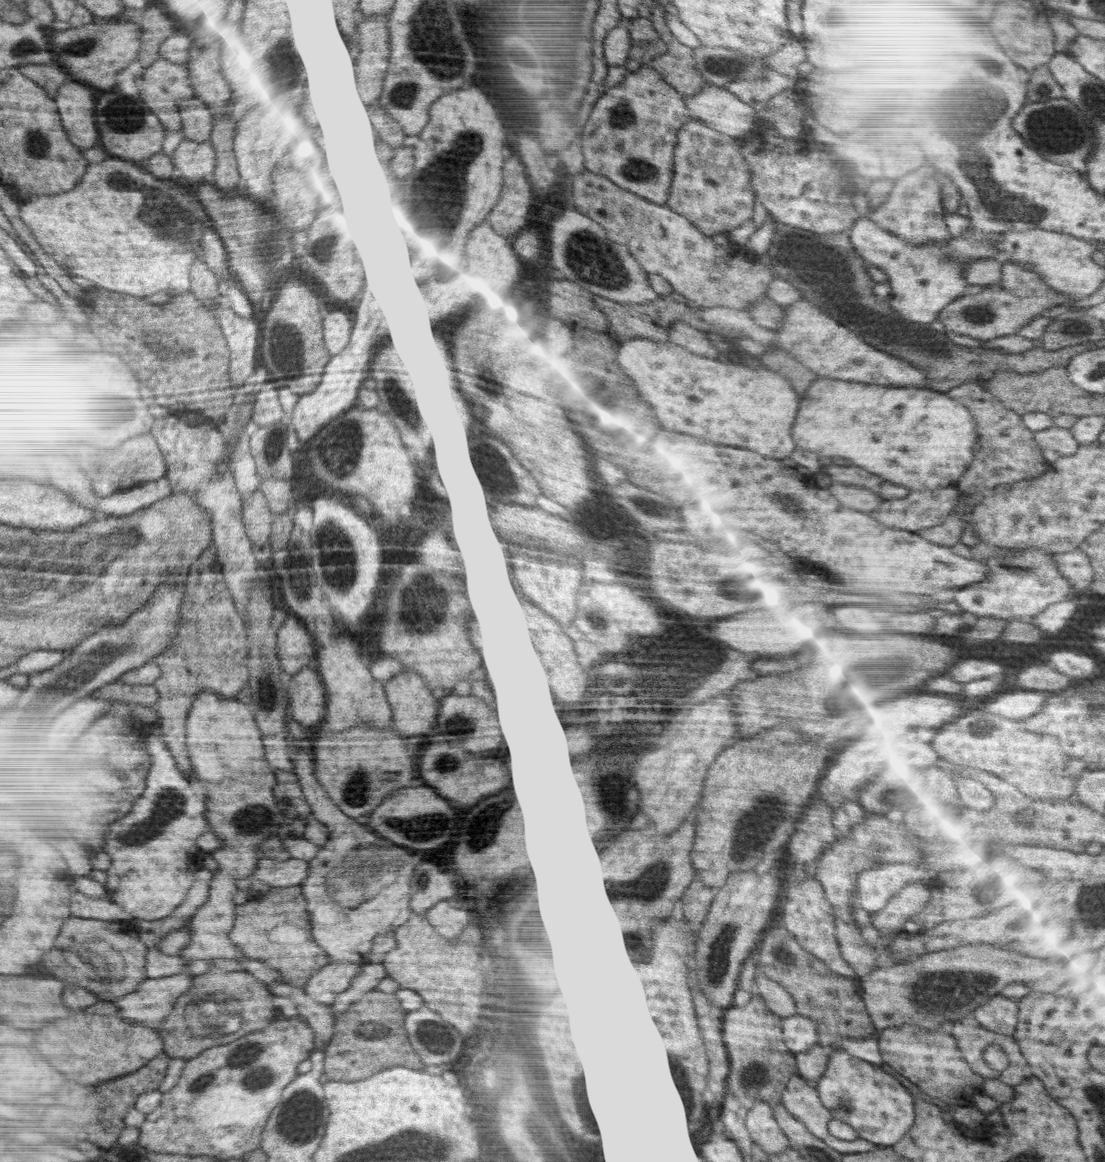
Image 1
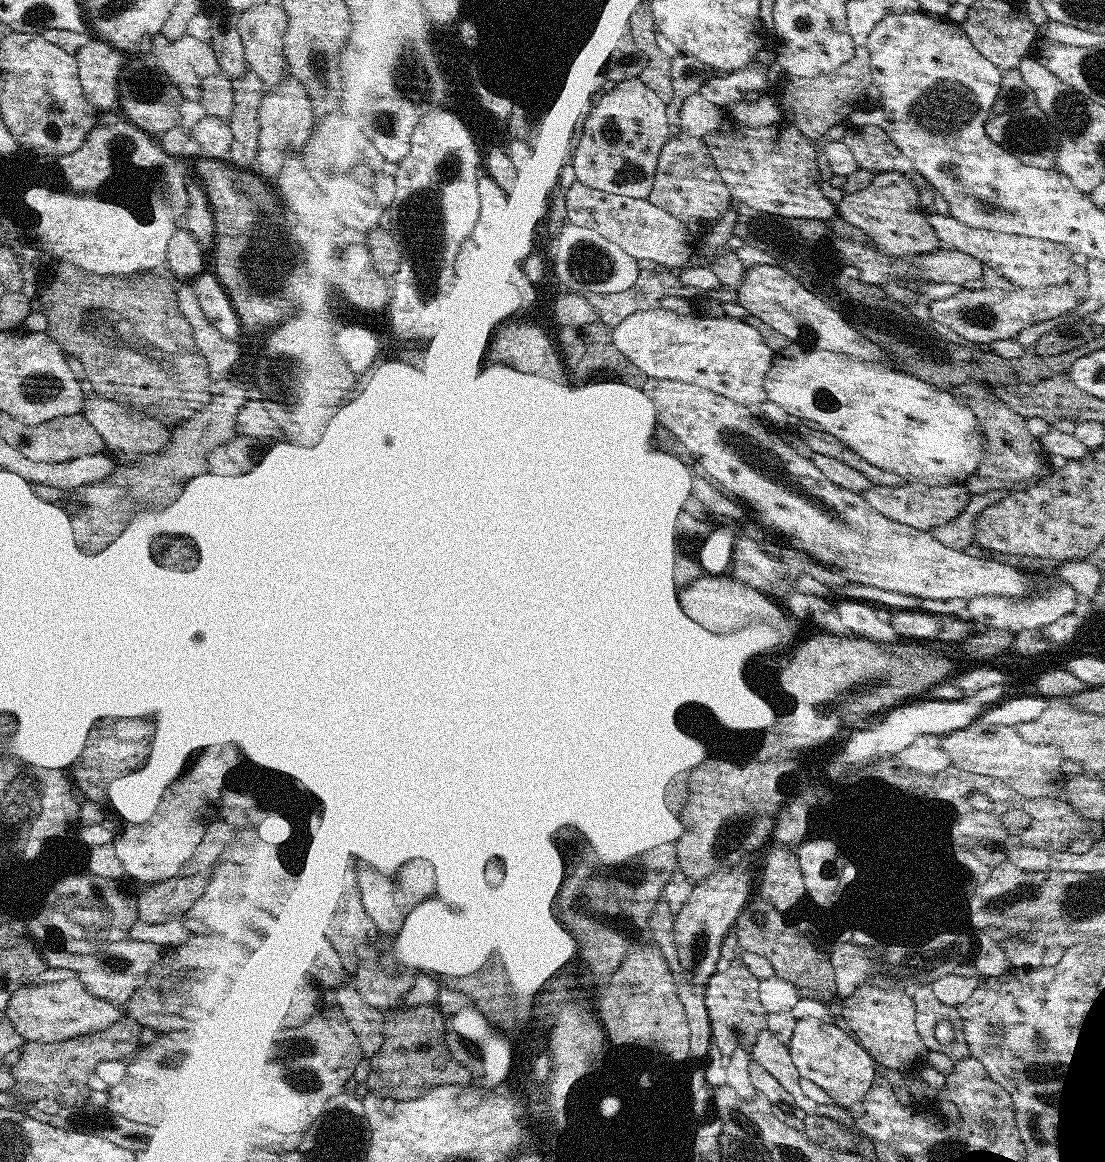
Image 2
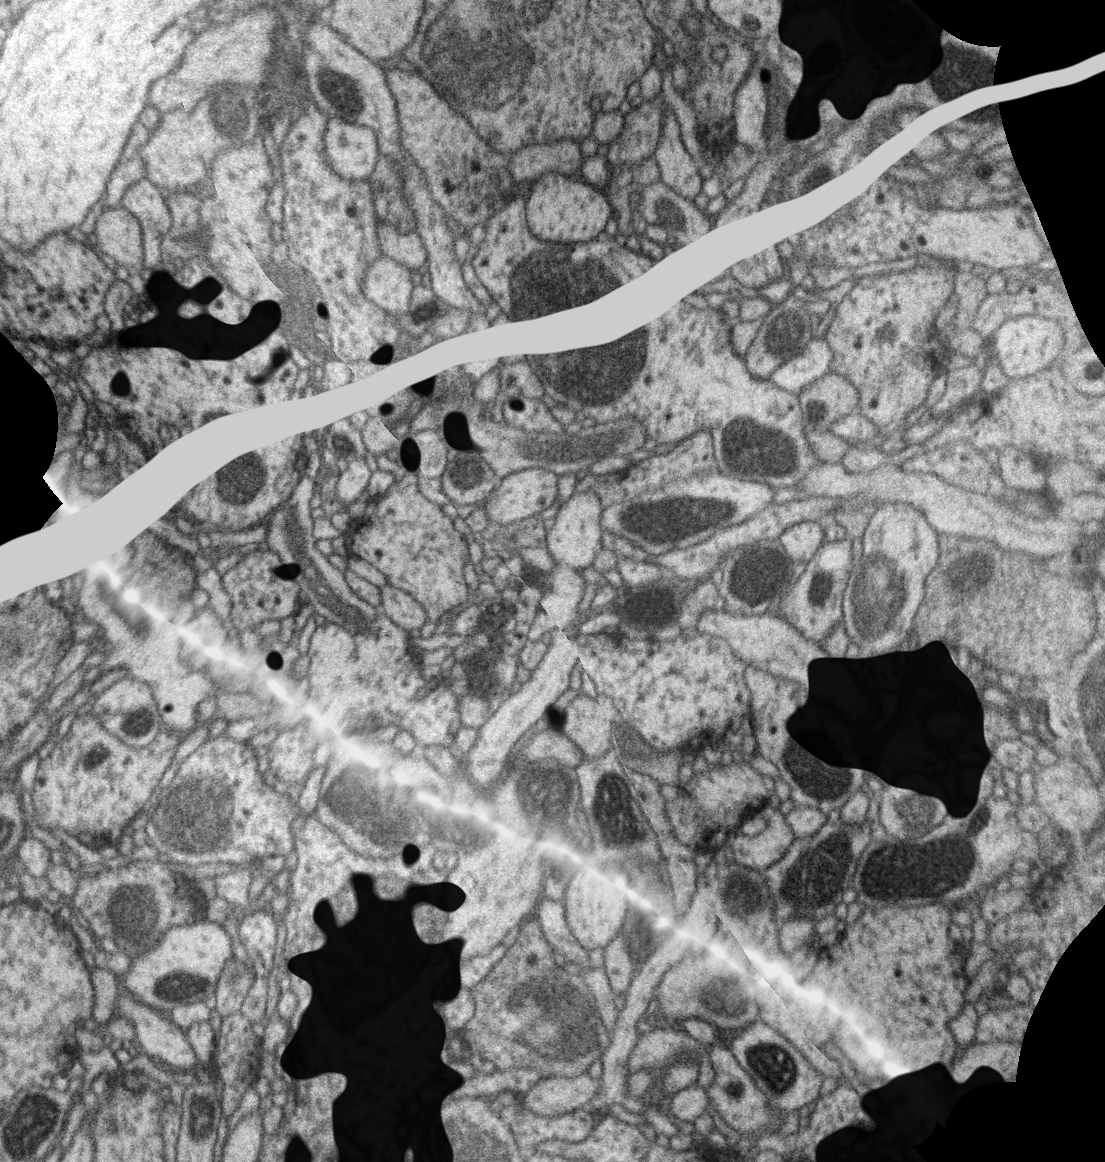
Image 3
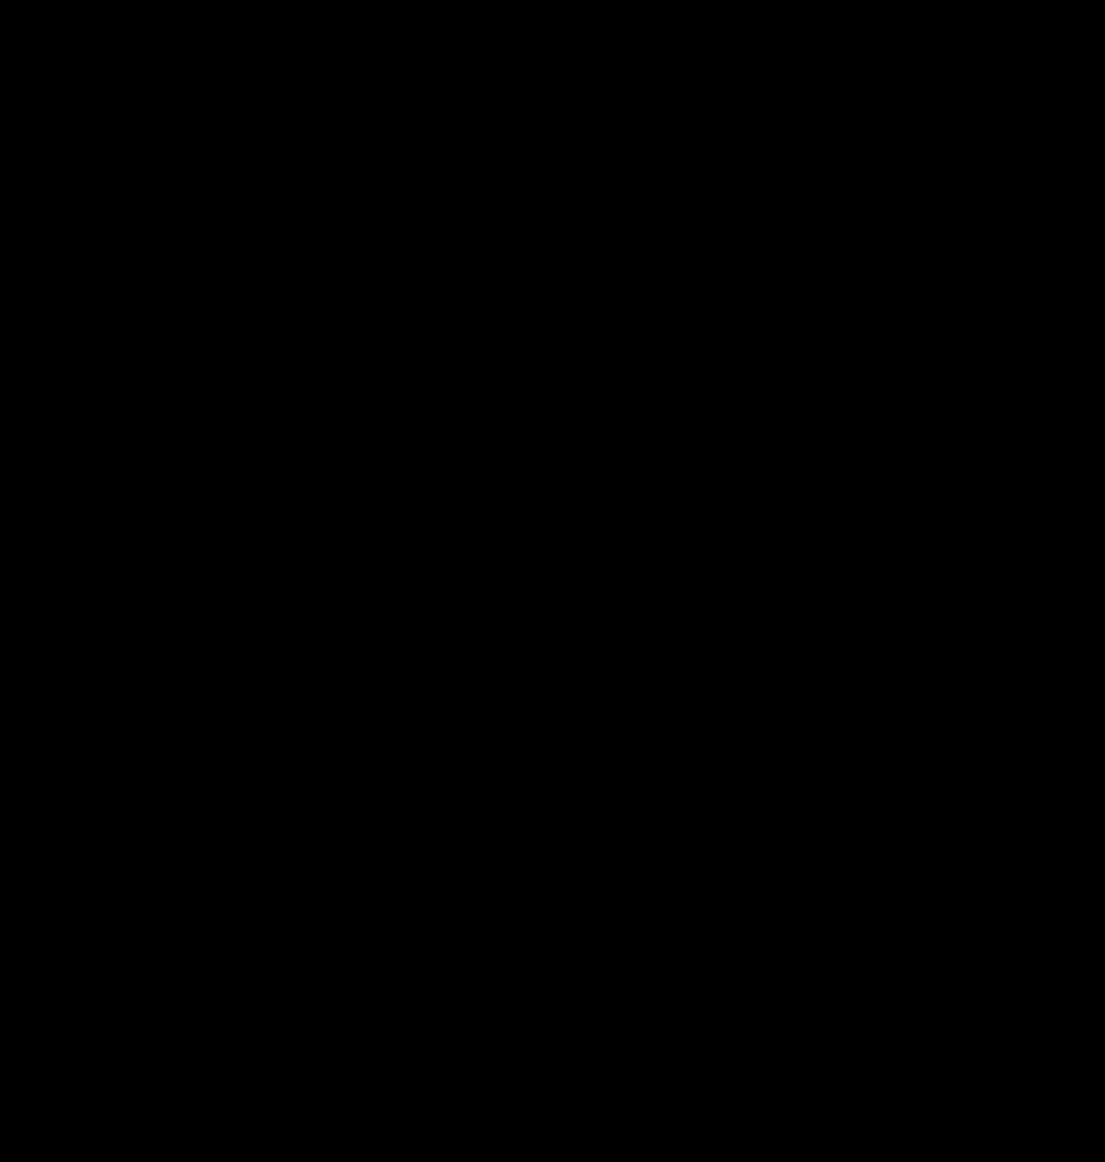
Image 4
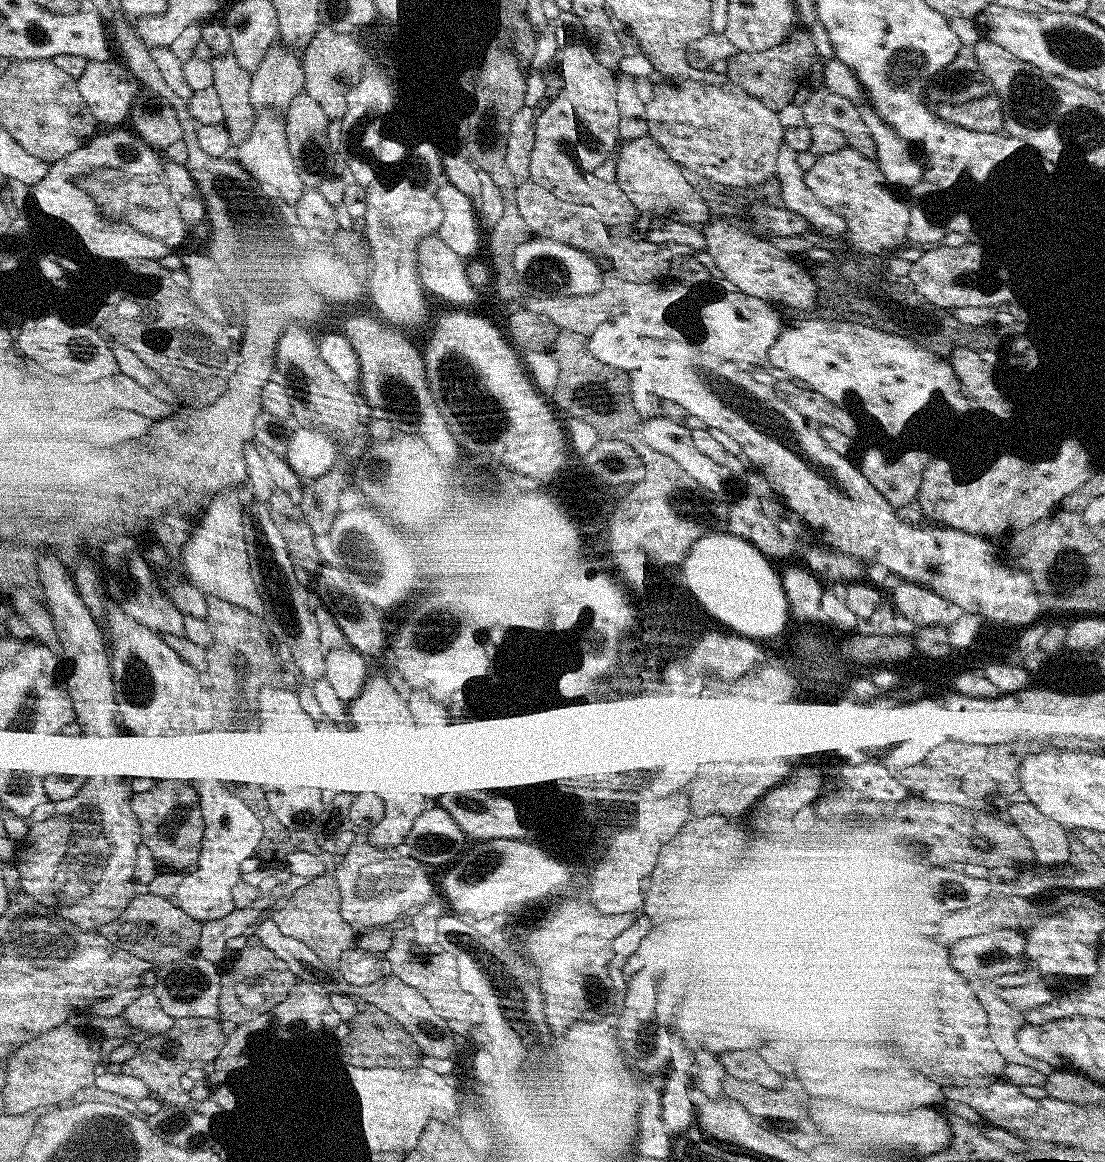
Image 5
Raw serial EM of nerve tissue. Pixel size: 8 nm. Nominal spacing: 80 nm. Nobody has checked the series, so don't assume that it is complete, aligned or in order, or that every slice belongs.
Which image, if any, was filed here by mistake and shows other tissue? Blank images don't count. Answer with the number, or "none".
3

